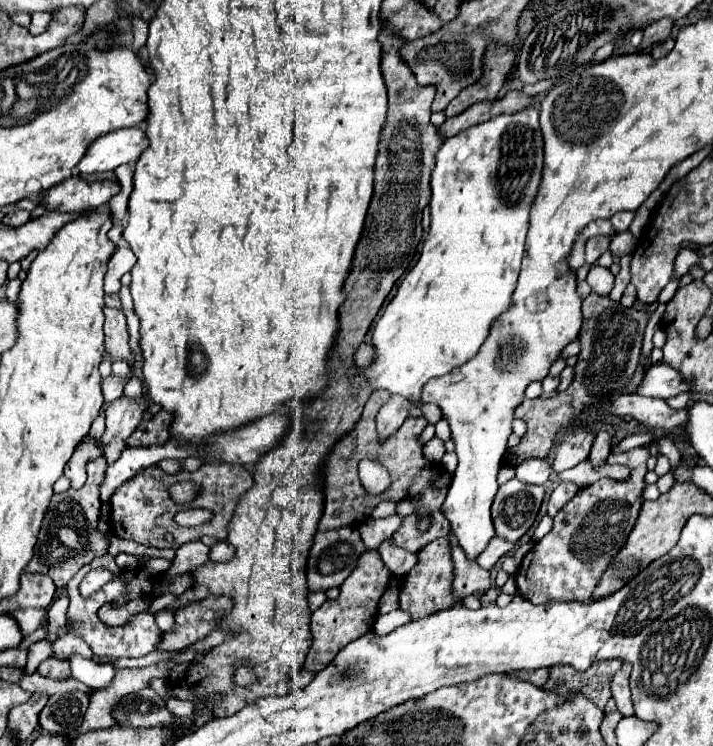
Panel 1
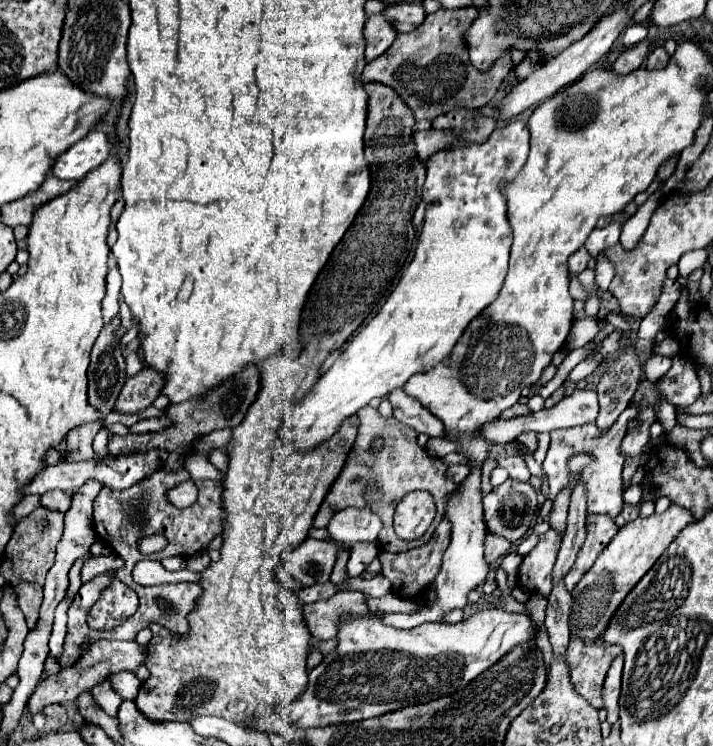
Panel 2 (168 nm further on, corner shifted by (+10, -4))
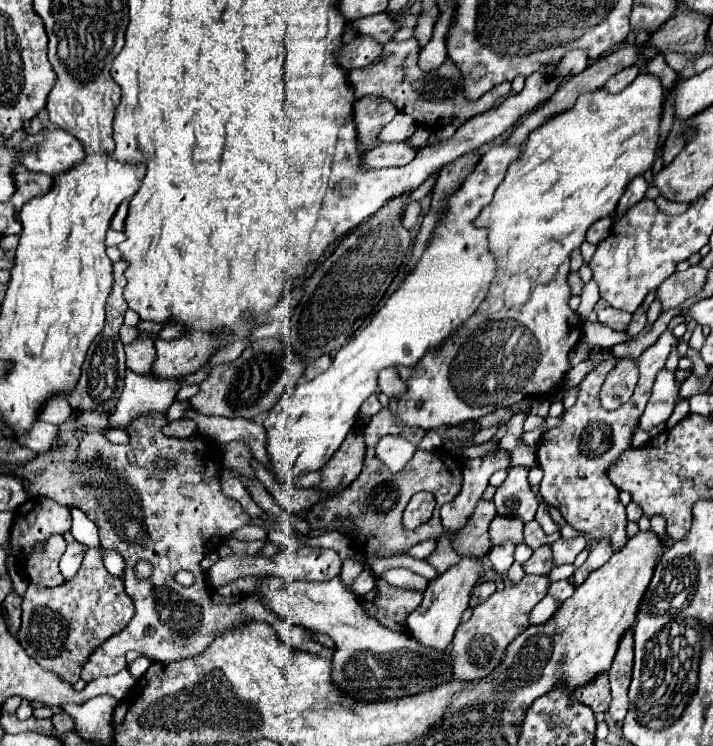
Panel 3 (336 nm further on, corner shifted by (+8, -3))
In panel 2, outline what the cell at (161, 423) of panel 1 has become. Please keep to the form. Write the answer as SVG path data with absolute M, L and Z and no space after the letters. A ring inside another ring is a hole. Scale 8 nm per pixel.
M248 367L242 373L230 377L228 381L224 381L218 389L214 389L210 395L206 395L200 401L184 401L178 405L168 405L166 417L172 421L170 427L158 431L158 433L140 433L140 435L110 435L108 439L108 451L112 455L118 455L120 451L148 451L148 449L162 449L168 453L178 453L180 457L184 457L190 451L190 443L194 439L198 439L200 435L208 435L216 429L234 429L242 423L248 407L254 403L256 393L260 389L260 373L256 367Z

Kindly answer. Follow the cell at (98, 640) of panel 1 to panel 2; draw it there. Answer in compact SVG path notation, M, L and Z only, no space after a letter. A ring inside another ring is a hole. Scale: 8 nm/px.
M120 671L120 673L112 673L110 675L110 683L114 687L114 691L118 695L122 695L124 699L134 699L138 694L142 682L133 672Z

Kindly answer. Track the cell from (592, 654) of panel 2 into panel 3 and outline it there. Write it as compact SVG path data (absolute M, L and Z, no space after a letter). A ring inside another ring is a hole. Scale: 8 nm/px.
M608 674L598 676L596 680L592 680L590 684L586 684L584 688L576 690L574 700L590 706L594 712L606 712L608 704L610 704L610 684L608 684Z

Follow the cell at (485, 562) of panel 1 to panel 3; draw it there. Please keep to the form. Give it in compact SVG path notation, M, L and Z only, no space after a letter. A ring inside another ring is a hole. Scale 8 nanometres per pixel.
M496 516L490 524L492 544L500 544L504 540L512 540L516 544L522 544L522 528L524 528L524 522L518 518Z

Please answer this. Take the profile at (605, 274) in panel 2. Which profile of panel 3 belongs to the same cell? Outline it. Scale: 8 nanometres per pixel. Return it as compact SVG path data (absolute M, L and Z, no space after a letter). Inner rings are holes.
M593 279L590 280L588 284L584 284L580 298L582 298L582 302L580 302L580 306L578 306L578 314L580 314L582 318L586 318L586 316L592 312L592 308L596 306L596 302L600 299L598 284L596 284Z

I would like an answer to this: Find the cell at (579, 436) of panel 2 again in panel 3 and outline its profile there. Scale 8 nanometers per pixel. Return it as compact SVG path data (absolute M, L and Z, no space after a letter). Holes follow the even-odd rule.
M668 330L660 336L660 340L654 346L650 346L636 360L638 372L640 372L636 390L632 398L614 412L608 412L600 406L600 386L604 384L606 374L610 372L610 368L614 368L618 360L608 358L602 364L598 364L582 380L578 402L560 418L560 424L556 428L550 428L538 440L536 460L538 460L538 466L544 470L544 478L540 482L540 494L544 496L544 502L554 506L572 528L590 534L594 540L606 538L610 542L612 552L618 552L626 546L628 520L626 520L624 506L618 500L618 488L610 482L606 470L610 464L616 462L616 458L626 448L630 448L632 432L638 426L638 420L646 408L654 378L658 370L664 368L668 354L676 346L678 346L678 340Z

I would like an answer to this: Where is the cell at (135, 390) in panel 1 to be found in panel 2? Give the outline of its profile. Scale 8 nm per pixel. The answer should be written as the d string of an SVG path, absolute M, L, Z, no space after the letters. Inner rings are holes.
M130 353L130 355L126 357L126 375L132 377L132 375L136 375L140 369L142 369L142 361L140 361L138 353Z

